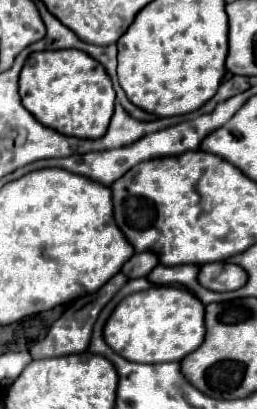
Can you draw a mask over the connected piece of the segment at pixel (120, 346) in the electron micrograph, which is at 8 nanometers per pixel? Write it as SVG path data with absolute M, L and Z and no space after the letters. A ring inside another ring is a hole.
M153 286L125 296L103 328L105 342L113 352L131 362L159 364L159 362L181 362L187 354L197 350L205 338L203 304L187 290L171 286Z

